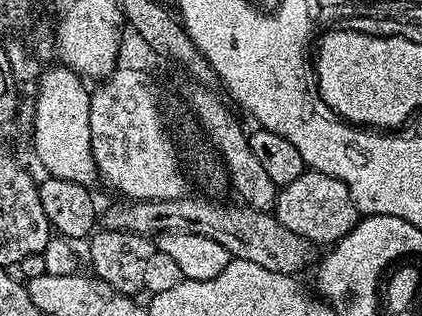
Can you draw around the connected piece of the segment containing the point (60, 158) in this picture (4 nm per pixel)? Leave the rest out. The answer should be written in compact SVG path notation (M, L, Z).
M55 64L55 67L48 67L44 69L44 72L38 82L38 94L35 99L35 112L34 112L34 124L31 129L31 136L33 136L33 146L35 148L35 154L40 164L47 170L45 171L50 177L73 180L74 183L81 184L82 186L91 188L94 187L94 183L98 183L98 170L96 168L96 161L93 160L92 152L92 133L89 130L89 104L91 103L91 96L86 83L79 77L79 75L72 72L71 69L61 65Z

